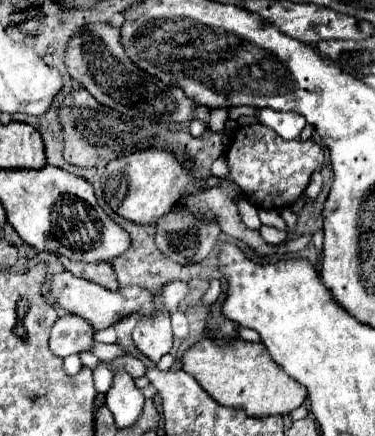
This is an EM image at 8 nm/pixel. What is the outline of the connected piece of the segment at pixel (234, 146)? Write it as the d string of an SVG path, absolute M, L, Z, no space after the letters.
M264 124L240 126L234 130L226 156L230 164L230 178L246 192L252 204L266 210L276 210L296 202L300 194L304 194L310 176L324 166L322 146L314 144L312 140L302 142L300 138L278 138L278 134Z

